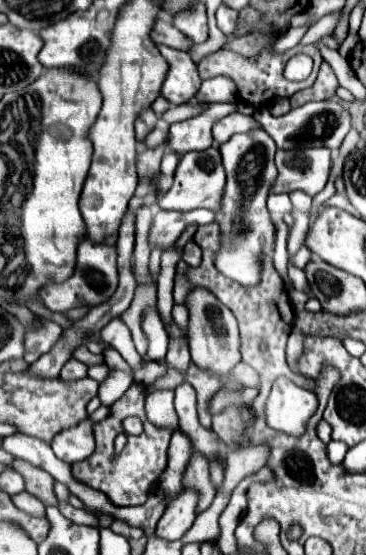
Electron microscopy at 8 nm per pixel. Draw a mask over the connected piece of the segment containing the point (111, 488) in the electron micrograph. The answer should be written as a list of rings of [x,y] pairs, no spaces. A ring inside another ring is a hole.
[[[133,382],[129,386],[129,390],[125,392],[125,396],[121,396],[121,400],[117,400],[111,406],[111,416],[105,418],[103,422],[95,424],[95,438],[97,438],[97,450],[93,452],[91,458],[87,460],[101,460],[101,468],[99,464],[93,462],[79,462],[79,466],[75,464],[75,470],[91,470],[85,476],[99,476],[101,472],[101,492],[105,492],[109,496],[109,500],[115,506],[139,506],[145,504],[147,500],[147,492],[151,492],[153,484],[159,480],[159,476],[163,474],[165,466],[167,466],[167,448],[169,448],[169,440],[173,430],[171,428],[159,428],[155,424],[151,424],[145,416],[145,386]],[[127,416],[139,416],[143,420],[143,434],[141,436],[127,436],[127,446],[123,448],[123,452],[119,456],[115,456],[115,448],[113,448],[113,440],[117,434],[125,432],[123,430],[123,420]]]

